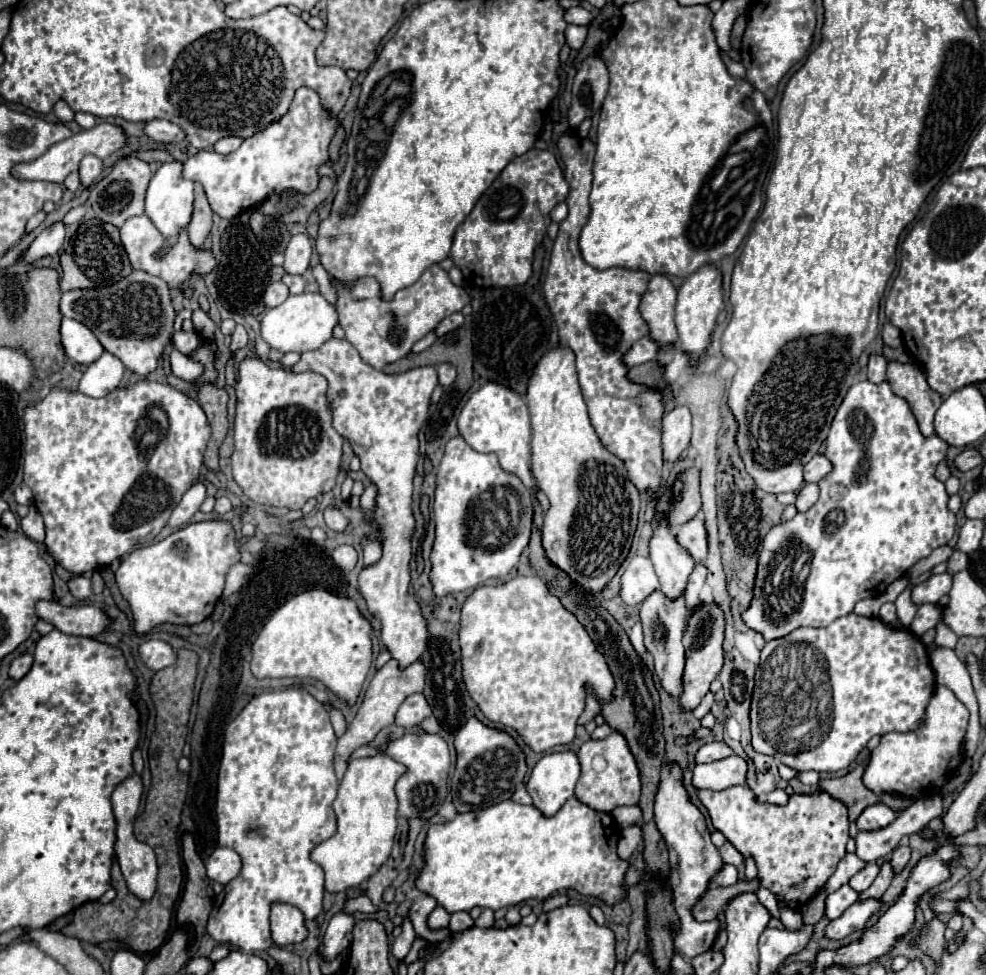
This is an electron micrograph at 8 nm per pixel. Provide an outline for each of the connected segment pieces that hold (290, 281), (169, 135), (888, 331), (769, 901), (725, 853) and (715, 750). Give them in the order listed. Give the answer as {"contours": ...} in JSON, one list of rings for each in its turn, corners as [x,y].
{"contours":[[[[284,275],[282,281],[288,285],[288,289],[290,289],[292,295],[304,291],[304,279],[300,275]]],[[[164,119],[148,121],[144,125],[144,133],[156,143],[178,143],[178,141],[182,141],[186,137],[182,133],[182,129],[178,129],[178,125],[170,123],[170,121],[164,121]]],[[[890,323],[884,325],[884,329],[882,329],[882,339],[884,339],[884,343],[890,345],[890,347],[898,347],[898,345],[902,343],[902,341],[900,341],[900,331],[898,331],[894,325],[890,325]]],[[[762,887],[762,889],[758,889],[758,899],[762,901],[762,905],[766,905],[766,909],[770,909],[772,917],[780,917],[780,913],[778,913],[778,901],[776,901],[776,897],[772,893],[768,893]]],[[[724,843],[724,845],[720,847],[720,855],[722,855],[724,863],[728,863],[728,865],[734,865],[734,867],[738,867],[740,863],[744,863],[744,857],[742,857],[742,853],[740,853],[740,851],[736,851],[732,843]]],[[[712,741],[698,749],[698,753],[694,755],[694,761],[696,763],[712,763],[712,761],[720,761],[730,755],[732,755],[732,749],[724,741]]]]}

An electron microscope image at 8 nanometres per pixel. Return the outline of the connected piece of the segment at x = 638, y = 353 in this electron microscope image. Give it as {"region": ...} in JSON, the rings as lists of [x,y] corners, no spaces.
{"region":[[[642,337],[624,353],[622,361],[626,367],[634,367],[634,365],[642,365],[646,361],[652,361],[656,355],[658,355],[658,345],[654,345],[654,341],[650,341],[648,337]]]}

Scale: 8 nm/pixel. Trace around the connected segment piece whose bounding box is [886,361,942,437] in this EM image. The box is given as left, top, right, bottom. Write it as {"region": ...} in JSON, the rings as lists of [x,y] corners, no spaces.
{"region":[[[892,361],[892,363],[888,363],[886,377],[892,387],[892,393],[908,401],[908,405],[918,421],[920,433],[924,437],[932,437],[934,435],[934,425],[932,425],[934,413],[940,407],[942,397],[926,385],[924,373],[912,363]]]}

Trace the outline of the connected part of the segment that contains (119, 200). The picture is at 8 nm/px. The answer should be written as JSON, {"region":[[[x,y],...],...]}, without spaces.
{"region":[[[120,157],[112,165],[112,171],[98,185],[92,187],[88,203],[92,205],[92,209],[100,221],[122,227],[122,223],[126,219],[144,213],[144,193],[146,193],[150,179],[152,179],[152,169],[148,167],[148,163],[140,161],[138,157]]]}

